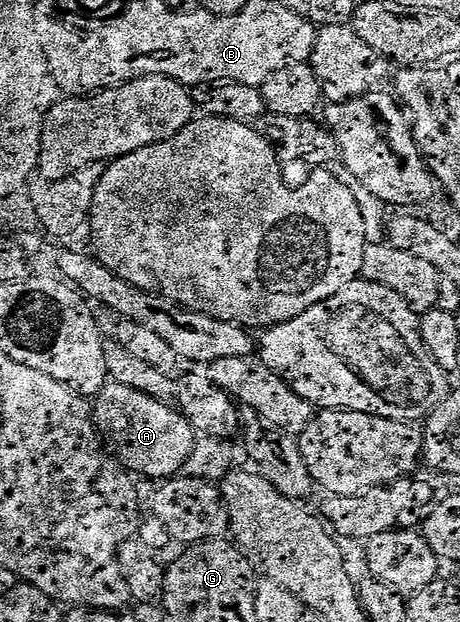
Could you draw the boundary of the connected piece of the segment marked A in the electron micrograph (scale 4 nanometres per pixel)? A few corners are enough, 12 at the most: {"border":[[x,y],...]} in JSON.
{"border":[[129,381],[106,382],[95,415],[125,466],[176,476],[192,422]]}

